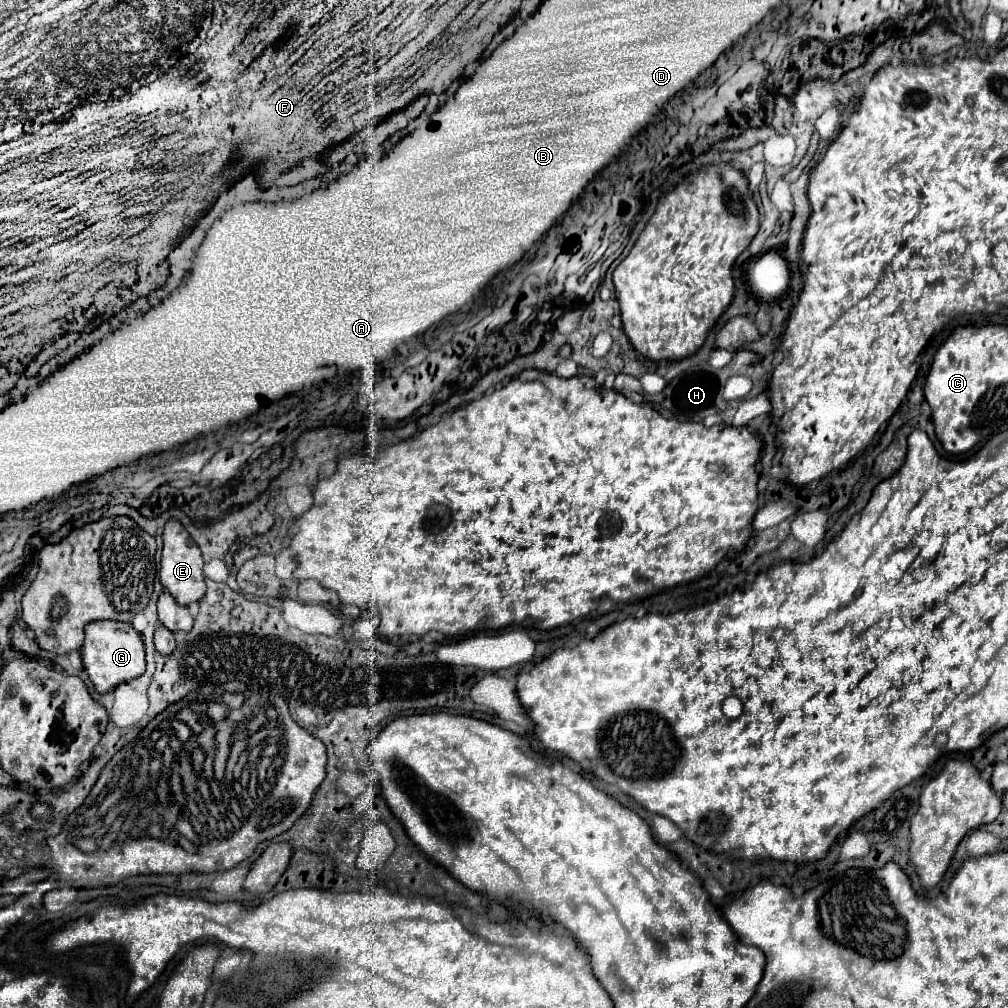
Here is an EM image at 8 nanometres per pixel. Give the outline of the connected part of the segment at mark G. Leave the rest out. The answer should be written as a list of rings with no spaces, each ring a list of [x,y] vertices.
[[[119,621],[89,623],[85,627],[85,643],[81,647],[81,659],[97,693],[107,693],[117,685],[137,679],[145,673],[145,647],[141,635],[131,627],[131,623],[119,623]]]

